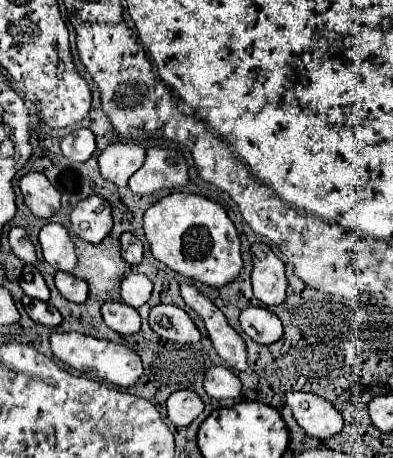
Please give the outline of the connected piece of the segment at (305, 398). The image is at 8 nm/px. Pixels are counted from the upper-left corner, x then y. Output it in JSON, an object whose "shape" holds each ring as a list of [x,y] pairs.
{"shape":[[[288,391],[286,403],[290,405],[294,419],[298,425],[312,437],[324,441],[332,435],[340,433],[344,427],[342,415],[334,409],[334,405],[314,393],[298,393]]]}

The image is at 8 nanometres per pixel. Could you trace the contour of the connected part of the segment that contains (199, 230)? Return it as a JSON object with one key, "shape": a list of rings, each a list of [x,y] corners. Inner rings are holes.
{"shape":[[[170,193],[162,197],[144,213],[144,233],[154,259],[188,279],[210,287],[224,287],[242,271],[236,227],[226,211],[206,197],[194,193]]]}

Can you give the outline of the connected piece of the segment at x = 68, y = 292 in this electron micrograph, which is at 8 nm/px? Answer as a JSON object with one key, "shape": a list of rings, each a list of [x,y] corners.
{"shape":[[[56,271],[54,281],[56,281],[56,289],[60,291],[60,295],[66,297],[68,301],[72,301],[72,303],[84,303],[86,301],[86,297],[88,297],[86,281],[76,279],[74,275],[62,273],[62,271]]]}

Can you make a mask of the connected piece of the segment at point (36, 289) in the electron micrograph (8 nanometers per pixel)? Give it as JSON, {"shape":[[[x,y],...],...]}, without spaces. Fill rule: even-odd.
{"shape":[[[24,265],[20,287],[24,289],[24,293],[28,297],[34,297],[34,299],[48,301],[48,297],[50,297],[50,291],[48,291],[48,287],[44,283],[44,277],[40,275],[40,271],[34,265]]]}

